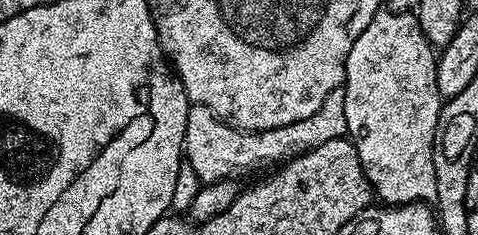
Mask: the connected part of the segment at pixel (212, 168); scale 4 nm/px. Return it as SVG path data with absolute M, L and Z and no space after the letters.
M342 88L333 90L333 94L321 102L320 108L310 118L301 118L301 122L264 132L240 132L224 120L218 120L205 106L191 104L187 109L183 155L186 167L191 167L191 172L199 179L200 185L215 184L219 180L238 177L238 172L243 172L246 168L255 168L258 164L274 165L292 156L300 156L302 152L313 150L325 142L341 140L346 136L345 94Z

